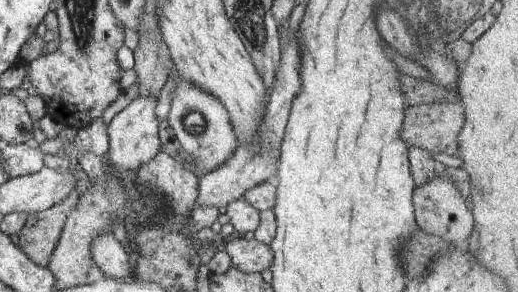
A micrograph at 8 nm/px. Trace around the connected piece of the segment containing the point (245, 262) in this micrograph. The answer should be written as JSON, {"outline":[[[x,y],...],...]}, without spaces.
{"outline":[[[244,237],[226,243],[225,251],[231,258],[232,265],[243,273],[261,273],[271,267],[273,251],[264,243]]]}

